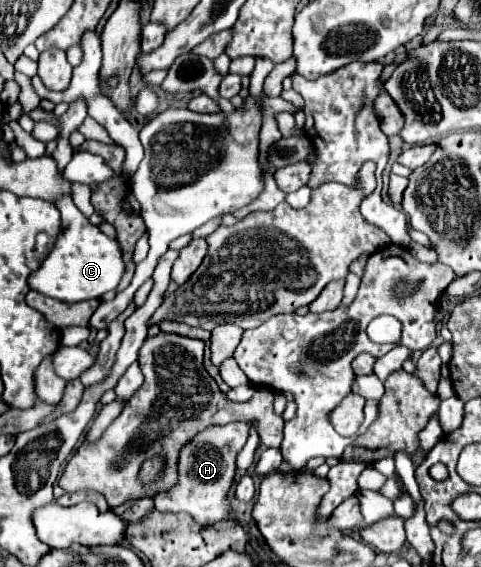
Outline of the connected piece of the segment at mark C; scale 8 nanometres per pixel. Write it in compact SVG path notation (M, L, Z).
M68 197L56 203L56 207L62 211L62 231L44 265L40 265L36 273L32 273L28 281L30 287L40 291L42 295L68 303L100 299L104 293L114 291L126 271L118 241L114 237L110 239L96 225L92 225L88 217L80 213L74 201L68 201Z

